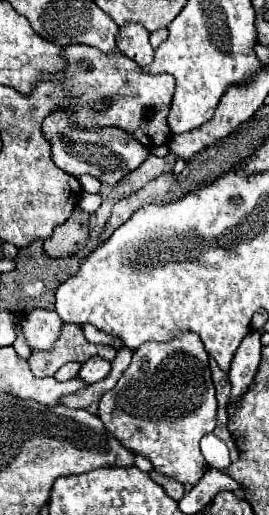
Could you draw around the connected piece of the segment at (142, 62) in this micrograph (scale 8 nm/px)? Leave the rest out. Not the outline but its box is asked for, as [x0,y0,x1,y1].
[118,24,154,66]

